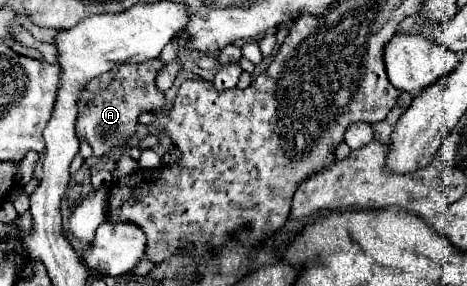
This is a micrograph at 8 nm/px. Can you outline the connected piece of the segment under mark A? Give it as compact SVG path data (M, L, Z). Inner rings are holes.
M153 58L143 64L119 64L115 70L109 70L83 86L77 102L75 130L77 136L93 148L95 156L113 156L127 150L129 140L137 132L139 116L145 112L157 112L165 106L165 94L155 84L163 66L165 62L161 58Z

